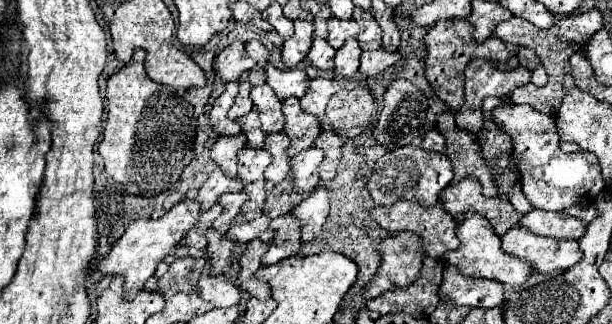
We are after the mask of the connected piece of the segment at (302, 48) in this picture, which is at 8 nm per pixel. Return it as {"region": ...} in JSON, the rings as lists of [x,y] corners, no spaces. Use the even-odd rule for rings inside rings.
{"region":[[[299,19],[299,21],[293,21],[293,25],[295,25],[295,33],[293,37],[285,39],[281,49],[285,67],[295,67],[297,63],[301,63],[307,57],[313,43],[313,23]]]}

